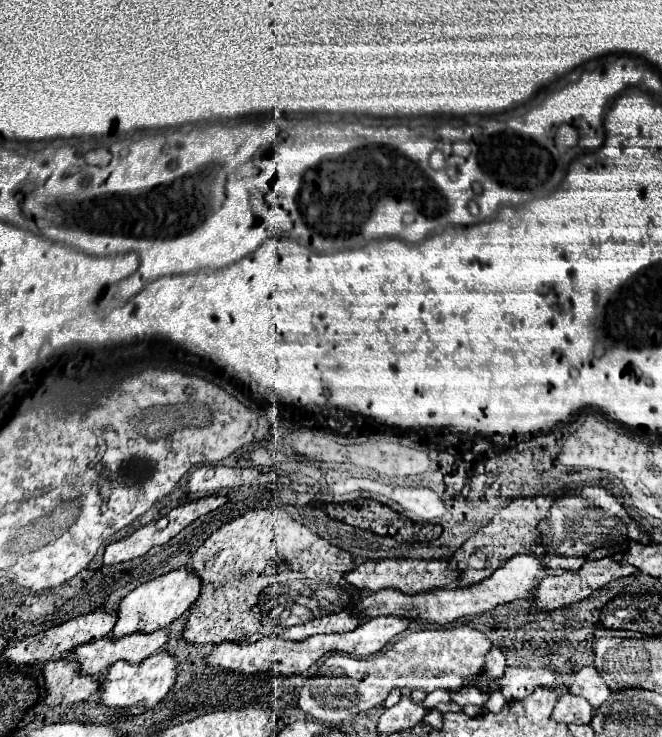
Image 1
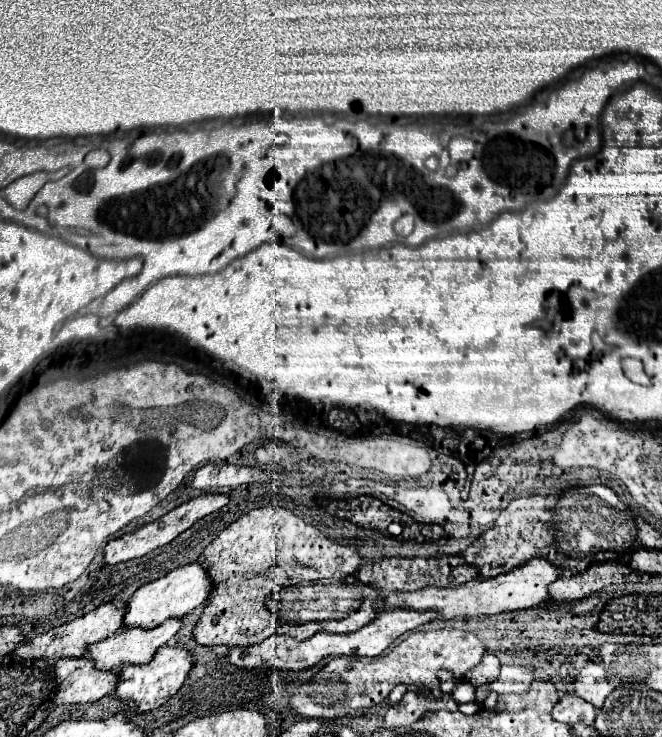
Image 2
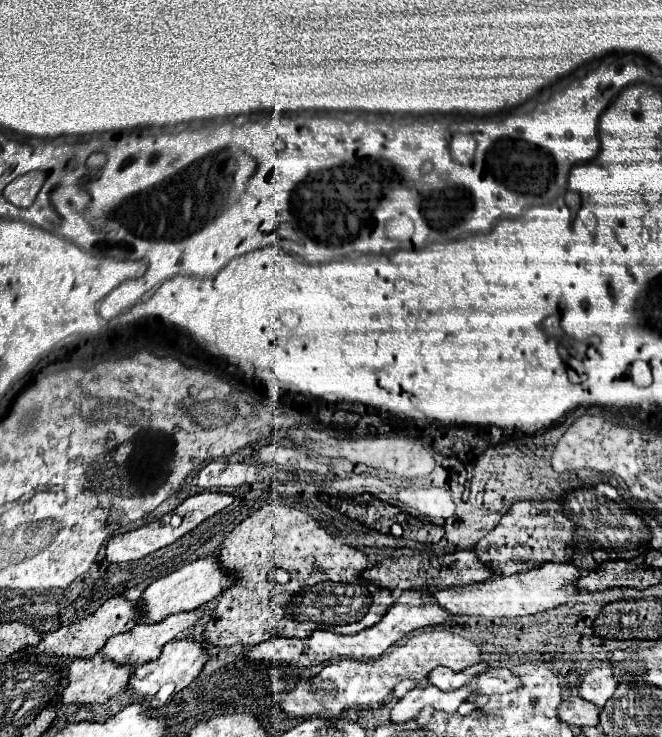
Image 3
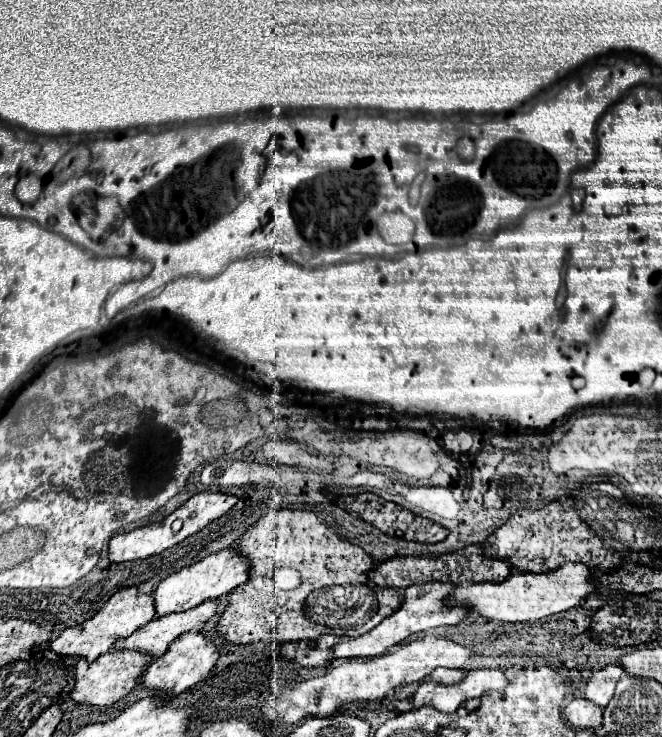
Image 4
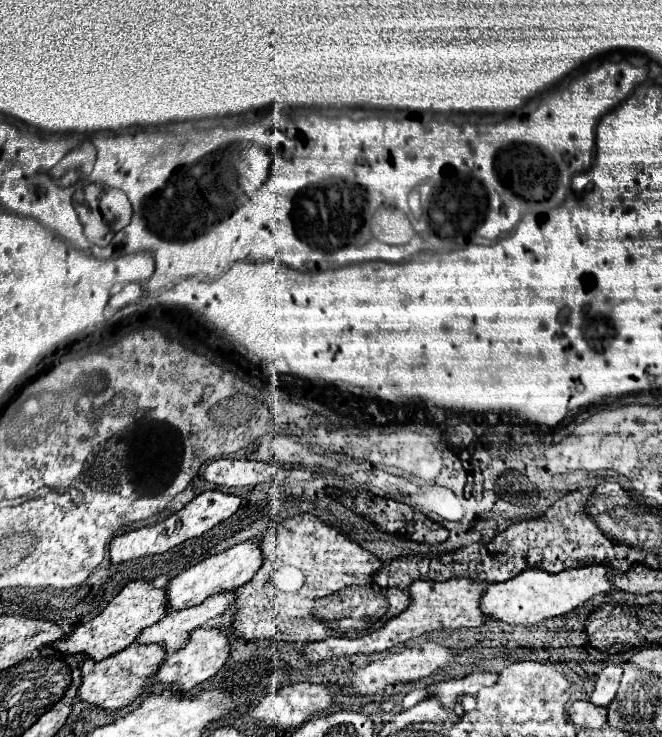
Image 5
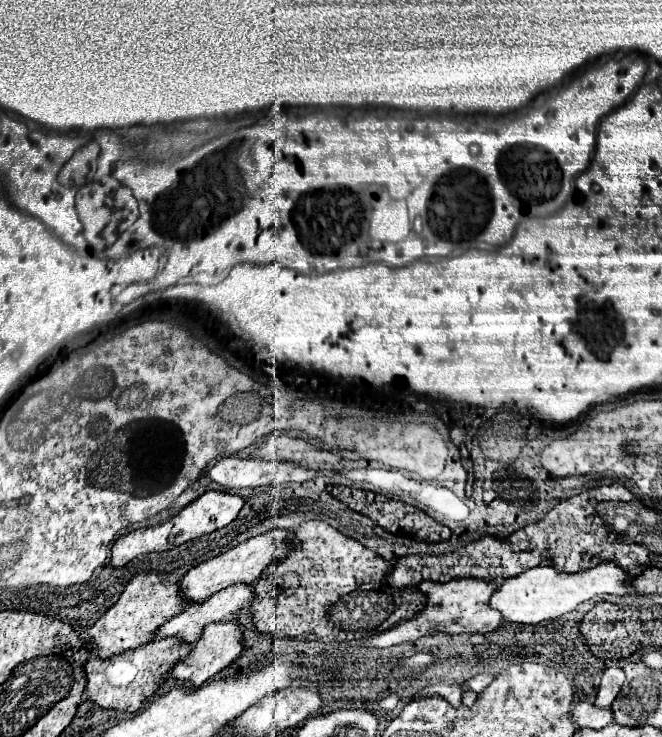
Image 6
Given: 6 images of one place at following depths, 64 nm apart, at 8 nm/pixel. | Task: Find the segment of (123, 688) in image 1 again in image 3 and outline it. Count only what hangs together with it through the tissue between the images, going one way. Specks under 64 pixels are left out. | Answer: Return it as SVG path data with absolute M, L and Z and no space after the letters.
M174 640L174 642L168 642L162 648L160 658L134 668L134 674L130 676L126 688L132 694L136 694L140 700L146 700L150 708L160 708L162 704L166 704L170 700L172 694L176 694L182 688L186 688L200 674L200 670L202 670L206 660L208 660L208 654L202 648L202 644L196 644L192 640Z

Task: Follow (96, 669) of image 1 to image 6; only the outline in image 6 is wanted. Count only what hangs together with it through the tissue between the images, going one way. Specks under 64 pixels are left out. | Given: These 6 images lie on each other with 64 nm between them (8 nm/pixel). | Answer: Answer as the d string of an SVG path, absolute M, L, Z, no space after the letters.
M234 584L228 586L216 594L212 594L208 600L200 604L190 604L180 614L172 616L172 620L164 622L154 638L176 638L184 644L192 644L200 638L200 632L206 624L218 622L226 616L232 616L236 612L246 612L252 600L252 588L246 584Z

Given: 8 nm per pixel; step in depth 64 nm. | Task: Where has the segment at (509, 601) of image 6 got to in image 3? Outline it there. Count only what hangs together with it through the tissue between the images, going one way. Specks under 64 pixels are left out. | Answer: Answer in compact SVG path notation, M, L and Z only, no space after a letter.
M544 562L538 568L514 574L514 576L496 576L494 580L476 582L468 586L454 586L444 590L432 590L432 598L440 604L440 608L448 610L448 614L470 614L470 616L486 616L486 618L502 618L502 616L526 616L538 614L558 604L568 602L570 594L574 594L574 580L580 578L582 572L572 564Z

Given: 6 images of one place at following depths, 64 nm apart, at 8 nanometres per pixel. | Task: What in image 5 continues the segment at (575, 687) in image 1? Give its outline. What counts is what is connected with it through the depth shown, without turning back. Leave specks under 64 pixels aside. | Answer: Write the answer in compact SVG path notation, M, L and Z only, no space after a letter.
M616 664L606 666L598 676L594 684L594 692L590 694L590 702L596 706L608 706L618 690L618 682L622 676L622 668Z

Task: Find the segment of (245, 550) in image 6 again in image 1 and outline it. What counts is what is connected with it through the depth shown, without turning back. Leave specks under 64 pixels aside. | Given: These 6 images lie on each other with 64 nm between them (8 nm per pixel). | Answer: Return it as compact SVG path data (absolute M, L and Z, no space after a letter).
M188 568L172 570L160 578L150 580L120 600L118 622L112 628L110 638L122 638L122 636L136 634L136 632L148 634L148 632L166 628L170 622L180 618L190 608L190 604L196 600L198 594L200 594L200 580Z

